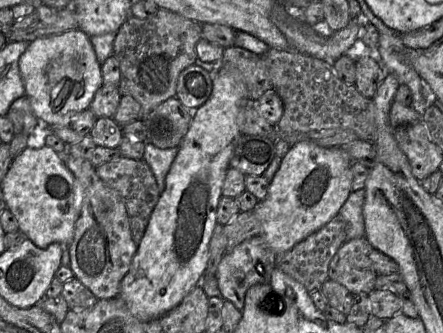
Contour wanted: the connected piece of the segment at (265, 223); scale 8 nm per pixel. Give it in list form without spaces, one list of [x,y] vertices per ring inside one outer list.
[[[310,141],[290,147],[266,198],[252,210],[261,224],[260,235],[276,254],[289,251],[339,213],[352,191],[351,162],[339,147],[321,147]]]

